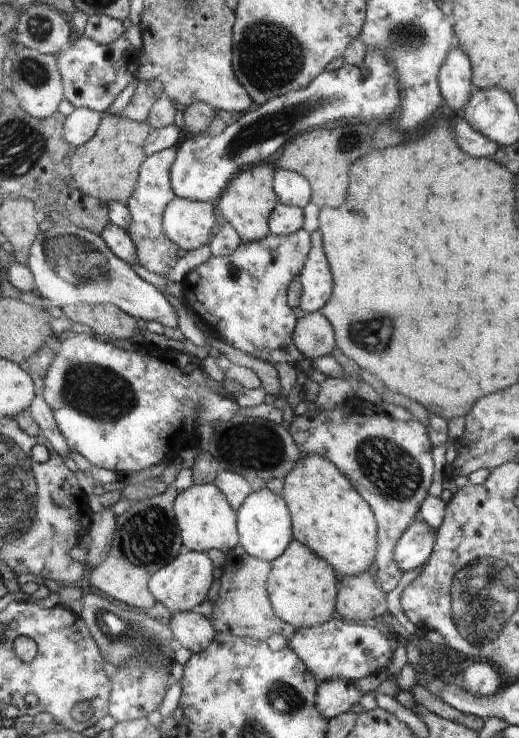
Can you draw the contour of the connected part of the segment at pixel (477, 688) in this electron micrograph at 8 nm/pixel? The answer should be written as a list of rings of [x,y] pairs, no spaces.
[[[485,660],[470,664],[457,680],[464,690],[475,697],[488,698],[500,688],[497,668]]]

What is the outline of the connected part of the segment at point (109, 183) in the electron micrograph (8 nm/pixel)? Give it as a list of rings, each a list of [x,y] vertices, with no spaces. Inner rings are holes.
[[[103,113],[100,130],[86,143],[78,148],[73,157],[72,172],[78,186],[86,193],[108,203],[118,201],[129,205],[138,190],[143,164],[148,160],[147,142],[153,126],[148,121],[135,121],[128,116]]]

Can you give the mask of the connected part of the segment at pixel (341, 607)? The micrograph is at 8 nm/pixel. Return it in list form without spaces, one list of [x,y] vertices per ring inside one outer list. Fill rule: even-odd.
[[[370,573],[342,577],[339,592],[338,616],[346,620],[376,618],[386,612],[386,593]]]

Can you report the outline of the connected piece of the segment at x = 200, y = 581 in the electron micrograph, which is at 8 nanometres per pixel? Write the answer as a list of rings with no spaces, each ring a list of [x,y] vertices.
[[[184,550],[170,565],[152,577],[151,589],[156,598],[173,614],[194,610],[210,598],[208,590],[212,584],[212,562],[208,560],[208,552]]]

